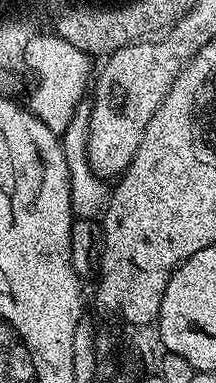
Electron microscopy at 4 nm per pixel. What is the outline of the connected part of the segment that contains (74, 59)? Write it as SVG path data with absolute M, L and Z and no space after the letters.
M43 31L40 38L31 40L28 50L31 74L33 78L36 77L28 109L38 120L43 121L44 125L48 125L54 135L60 137L67 131L72 117L79 110L79 102L85 91L87 94L94 71L91 56L70 41L65 41L54 31Z

